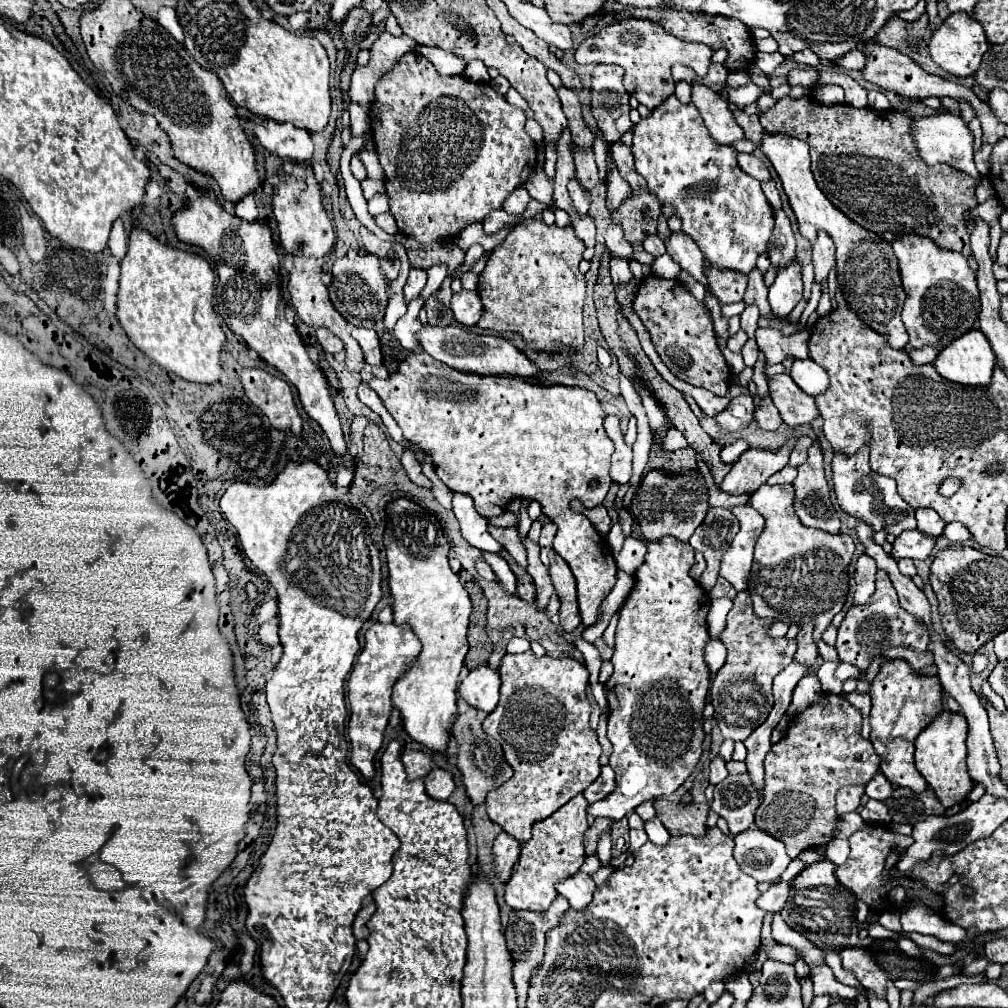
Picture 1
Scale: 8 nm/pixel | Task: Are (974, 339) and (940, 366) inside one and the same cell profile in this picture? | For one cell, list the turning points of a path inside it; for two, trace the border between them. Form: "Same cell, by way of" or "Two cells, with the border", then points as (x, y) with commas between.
Same cell, by way of (962, 361), (946, 367)

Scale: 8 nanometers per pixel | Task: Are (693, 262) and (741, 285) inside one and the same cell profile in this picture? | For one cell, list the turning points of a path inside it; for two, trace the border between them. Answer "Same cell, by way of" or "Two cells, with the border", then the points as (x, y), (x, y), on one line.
Two cells, with the border (706, 261), (705, 266), (707, 271), (707, 278), (709, 281), (709, 286), (713, 291), (713, 295)

